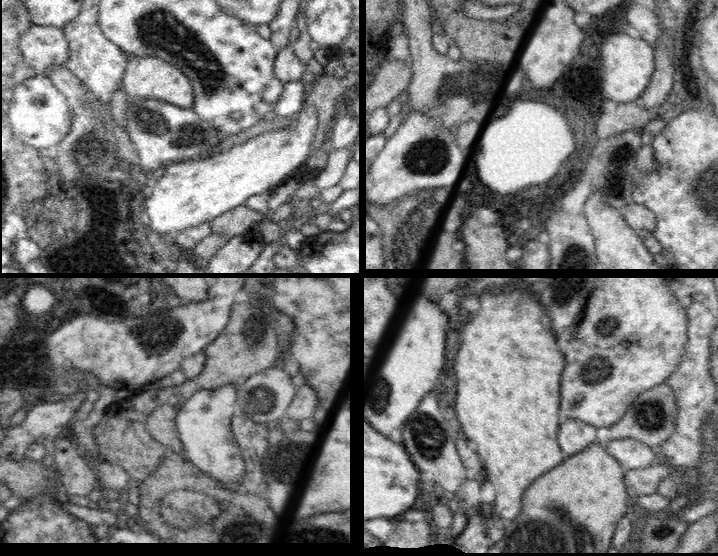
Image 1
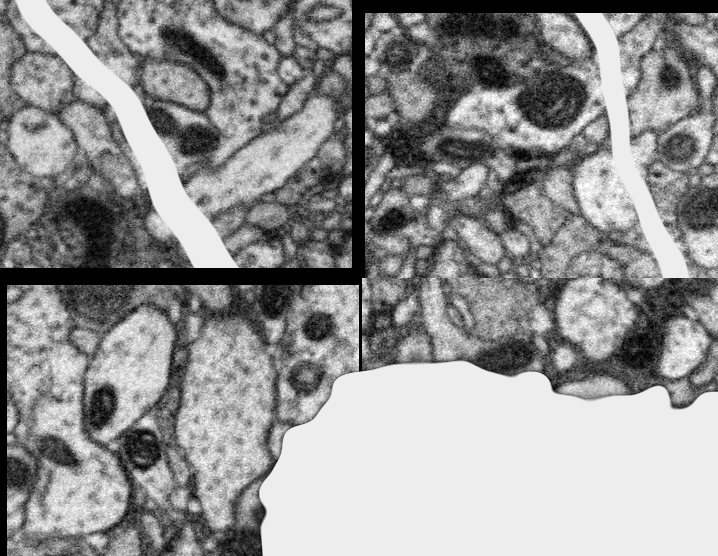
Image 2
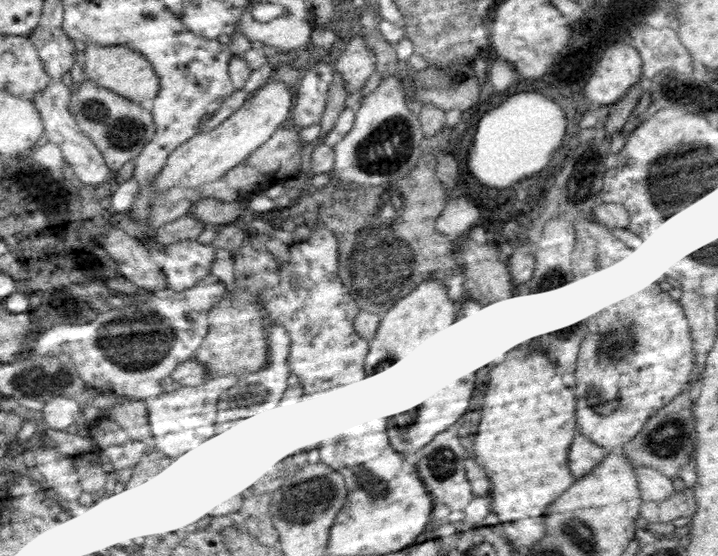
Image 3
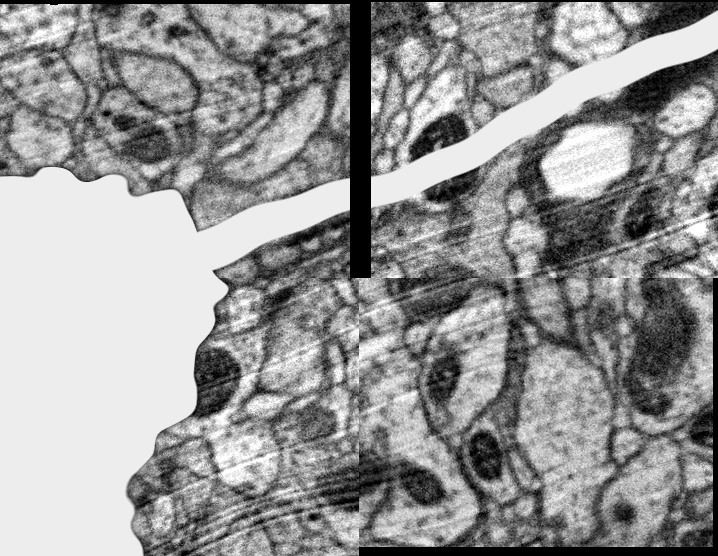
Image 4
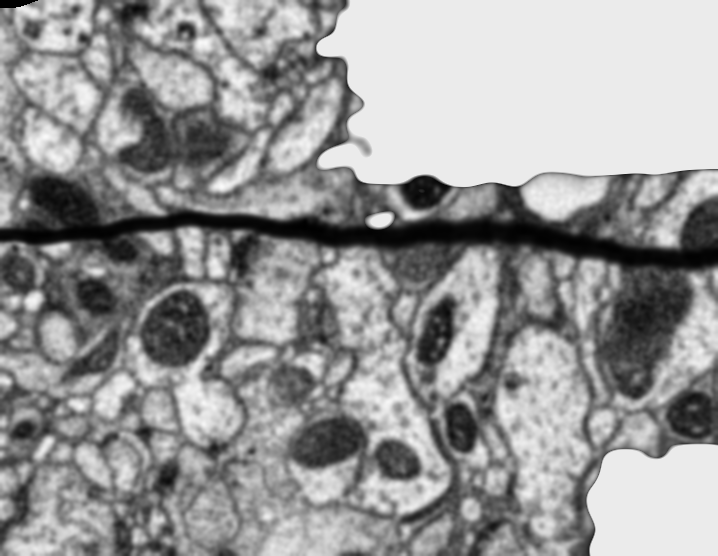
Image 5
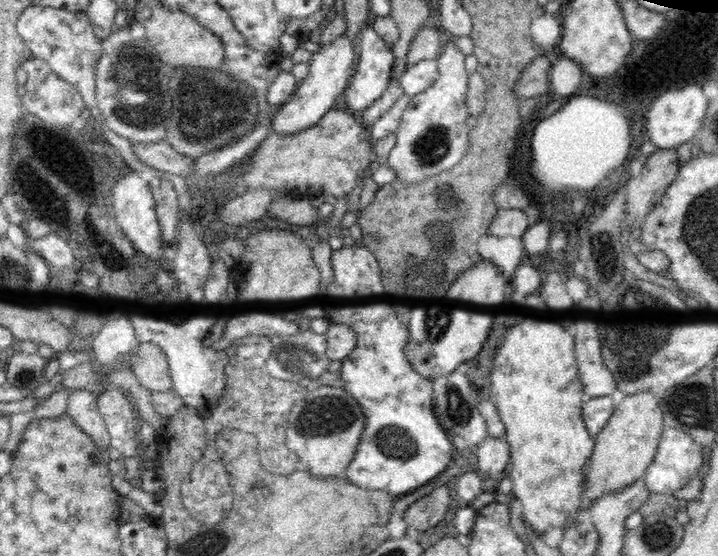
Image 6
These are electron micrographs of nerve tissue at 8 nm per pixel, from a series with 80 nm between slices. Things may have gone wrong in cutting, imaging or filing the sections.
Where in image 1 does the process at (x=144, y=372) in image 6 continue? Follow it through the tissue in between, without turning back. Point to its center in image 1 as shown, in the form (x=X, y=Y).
(x=161, y=423)

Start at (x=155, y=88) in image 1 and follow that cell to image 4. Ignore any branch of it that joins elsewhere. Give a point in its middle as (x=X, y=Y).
(x=163, y=86)

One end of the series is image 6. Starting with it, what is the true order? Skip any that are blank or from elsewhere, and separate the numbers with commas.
6, 5, 4, 3, 2, 1

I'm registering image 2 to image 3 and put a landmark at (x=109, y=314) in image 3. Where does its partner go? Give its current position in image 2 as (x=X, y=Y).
(x=527, y=77)

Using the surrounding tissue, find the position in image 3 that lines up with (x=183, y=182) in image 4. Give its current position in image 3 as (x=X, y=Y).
(x=147, y=168)

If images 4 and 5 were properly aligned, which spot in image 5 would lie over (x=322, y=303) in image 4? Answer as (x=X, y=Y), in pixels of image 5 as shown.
(x=299, y=255)

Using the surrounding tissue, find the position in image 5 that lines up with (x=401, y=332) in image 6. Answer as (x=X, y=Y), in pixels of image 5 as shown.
(x=404, y=346)

